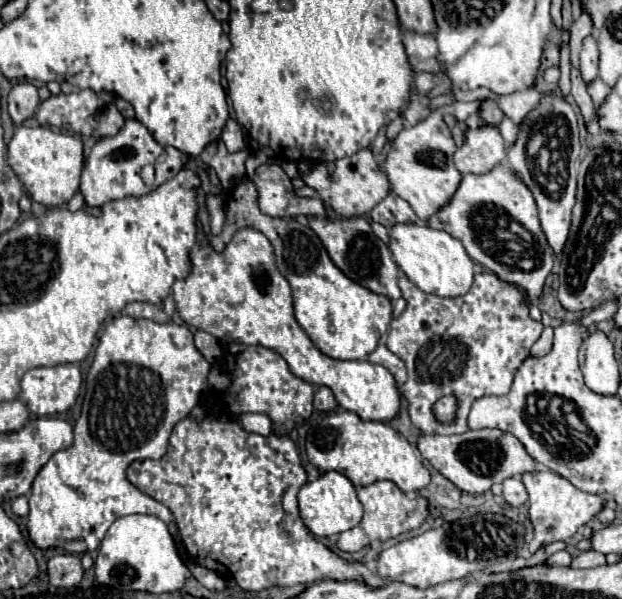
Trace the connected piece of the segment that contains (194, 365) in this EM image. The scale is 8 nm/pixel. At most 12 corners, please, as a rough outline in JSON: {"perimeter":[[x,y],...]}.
{"perimeter":[[115,316],[87,374],[75,442],[41,468],[27,532],[95,552],[131,488],[208,395],[187,326]]}

